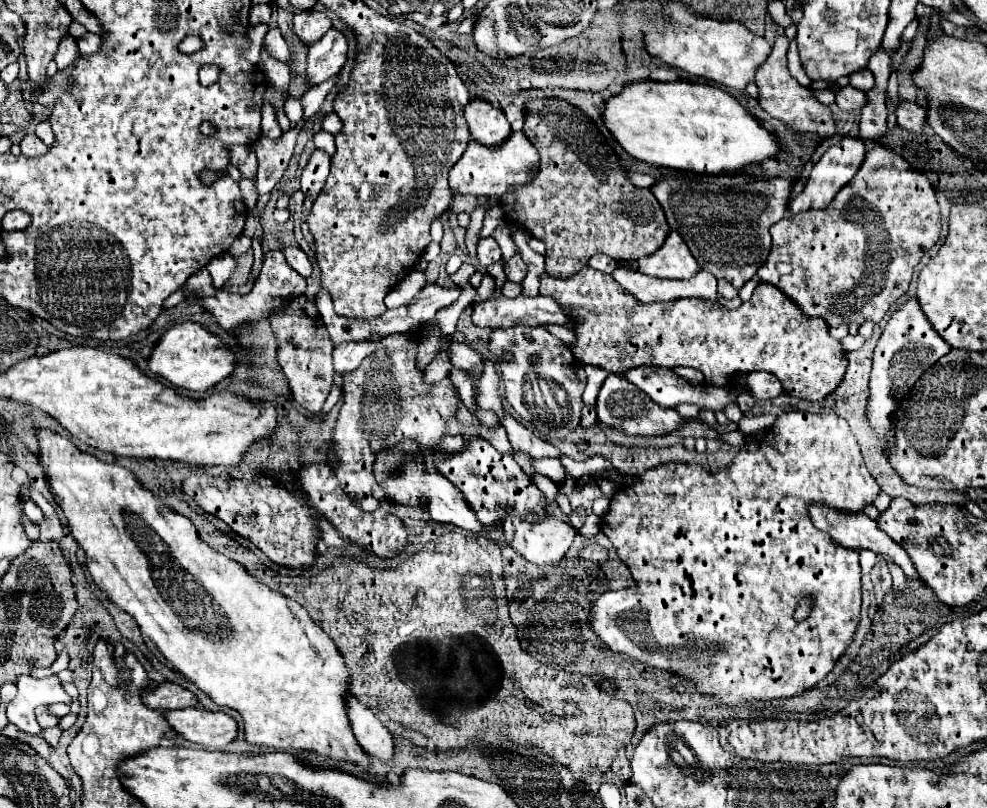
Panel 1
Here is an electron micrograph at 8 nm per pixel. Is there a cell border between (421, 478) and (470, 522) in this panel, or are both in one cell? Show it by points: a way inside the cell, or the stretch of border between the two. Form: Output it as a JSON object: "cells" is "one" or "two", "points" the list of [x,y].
{"cells":"one","points":[[450,502]]}

